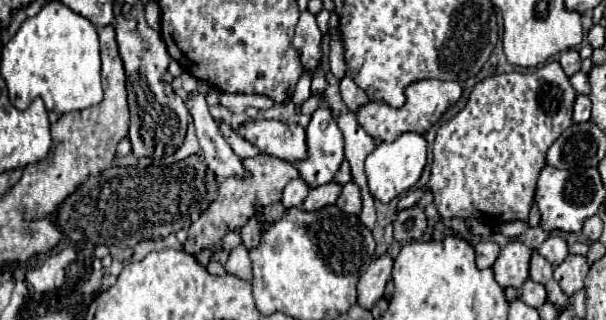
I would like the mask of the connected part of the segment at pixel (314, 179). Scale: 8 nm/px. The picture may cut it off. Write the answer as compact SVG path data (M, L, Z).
M321 106L313 112L307 126L307 158L293 162L299 178L309 186L317 188L333 182L335 172L343 164L343 136L333 122L331 110Z

